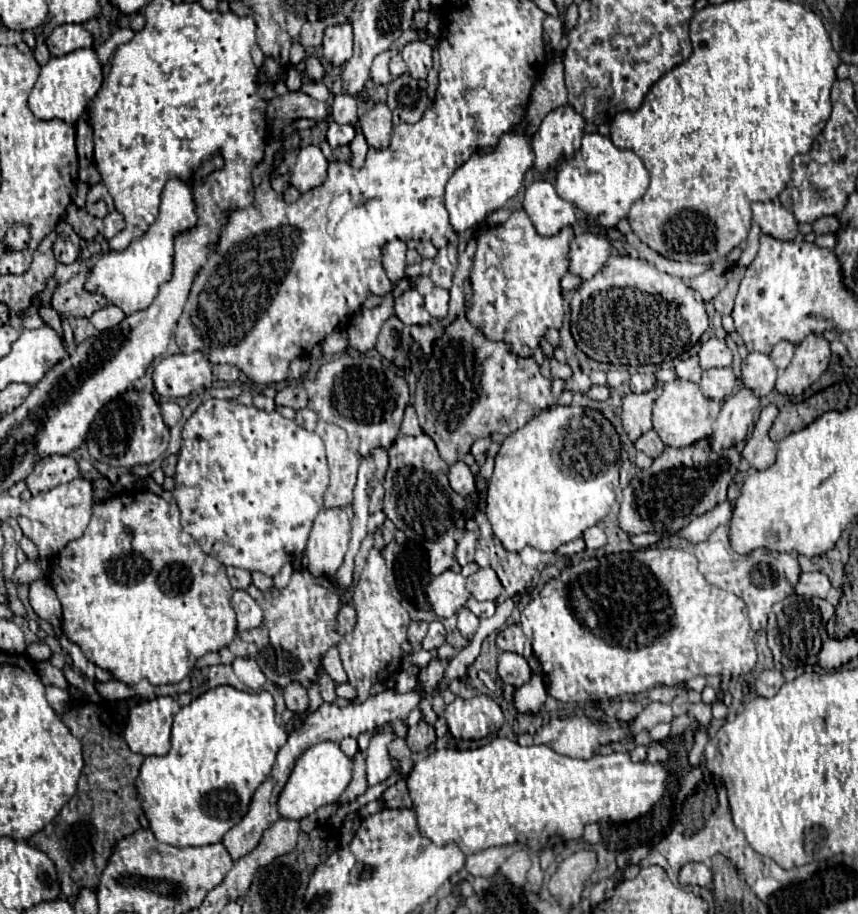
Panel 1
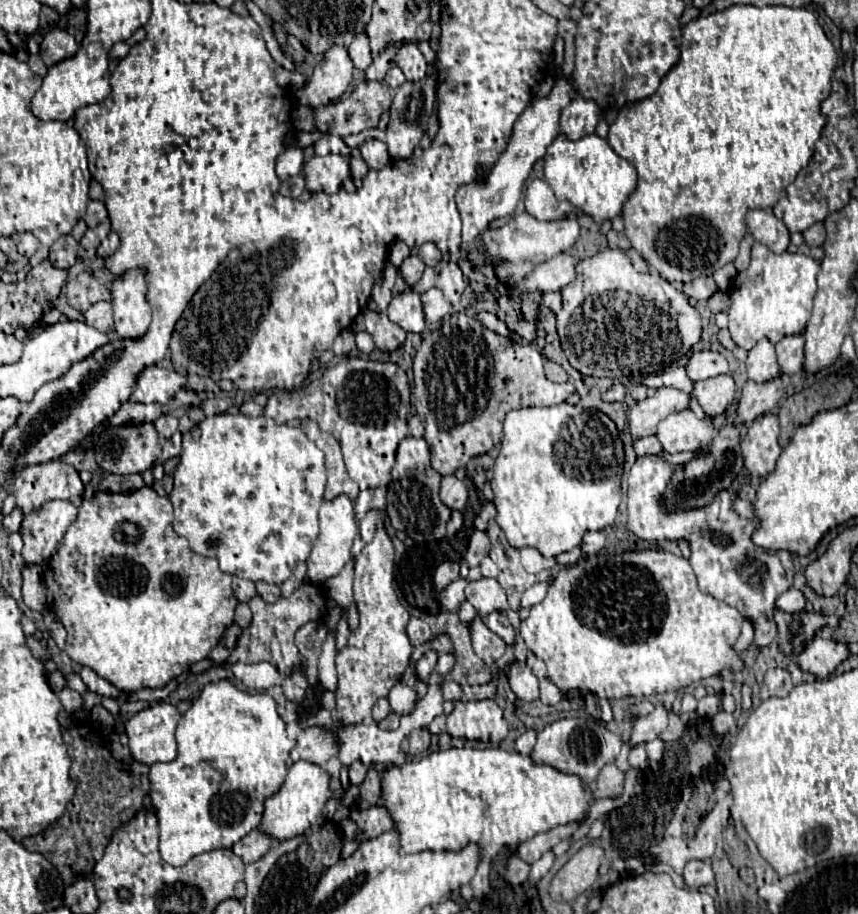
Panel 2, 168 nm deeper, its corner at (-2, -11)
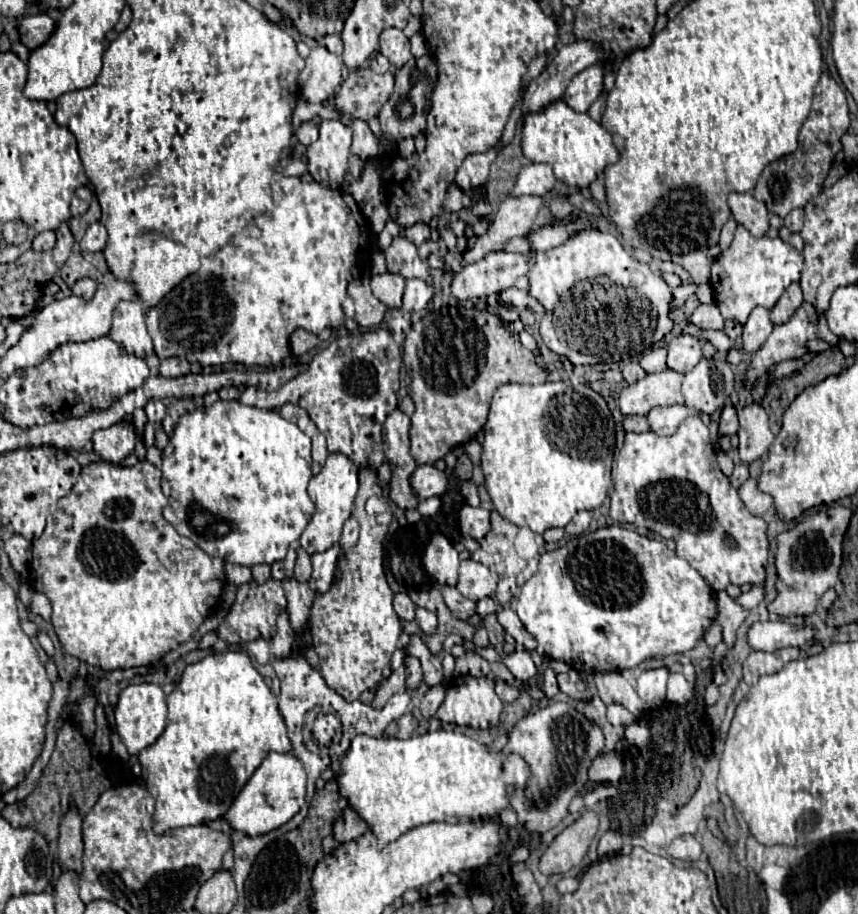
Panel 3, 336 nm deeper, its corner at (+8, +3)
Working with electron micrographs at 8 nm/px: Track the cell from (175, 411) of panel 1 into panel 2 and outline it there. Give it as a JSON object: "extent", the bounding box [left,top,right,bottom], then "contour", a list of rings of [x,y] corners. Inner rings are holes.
{"extent":[153,415,177,439],"contour":[[[161,415],[153,425],[155,425],[159,437],[163,437],[163,439],[169,439],[177,431],[177,419],[173,415]]]}

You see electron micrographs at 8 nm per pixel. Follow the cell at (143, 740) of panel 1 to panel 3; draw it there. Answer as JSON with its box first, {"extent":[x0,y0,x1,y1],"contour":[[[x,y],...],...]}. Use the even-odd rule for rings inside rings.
{"extent":[115,683,167,755],"contour":[[[153,683],[129,685],[127,689],[123,689],[115,707],[115,723],[117,733],[121,735],[121,741],[127,745],[129,755],[139,755],[145,747],[153,745],[167,727],[167,697],[163,689]]]}

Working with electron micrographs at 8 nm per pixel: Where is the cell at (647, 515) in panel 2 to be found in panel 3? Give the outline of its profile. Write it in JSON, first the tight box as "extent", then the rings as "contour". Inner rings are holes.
{"extent":[609,413,769,591],"contour":[[[691,413],[671,437],[659,437],[653,431],[639,435],[627,433],[625,445],[617,459],[617,475],[613,485],[615,491],[611,495],[609,509],[611,519],[647,527],[665,539],[673,539],[677,543],[677,555],[689,561],[689,565],[697,569],[715,591],[725,591],[729,581],[733,585],[763,585],[769,559],[767,523],[747,511],[737,495],[737,489],[731,487],[729,479],[717,467],[717,455],[709,447],[709,427],[695,413]]]}

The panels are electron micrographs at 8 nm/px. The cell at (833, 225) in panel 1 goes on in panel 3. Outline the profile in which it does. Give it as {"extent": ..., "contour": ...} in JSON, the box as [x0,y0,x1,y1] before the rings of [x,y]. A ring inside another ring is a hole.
{"extent":[785,209,805,233],"contour":[[[793,209],[793,211],[785,217],[785,227],[787,227],[791,233],[799,233],[799,231],[803,229],[803,221],[805,221],[803,209]]]}

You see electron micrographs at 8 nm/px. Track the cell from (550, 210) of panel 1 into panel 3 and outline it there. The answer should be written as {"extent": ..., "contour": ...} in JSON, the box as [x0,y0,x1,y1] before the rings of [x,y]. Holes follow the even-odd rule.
{"extent":[511,163,557,197],"contour":[[[529,163],[521,169],[515,187],[511,191],[513,197],[519,195],[547,195],[553,191],[557,179],[553,175],[553,167],[547,163]]]}

